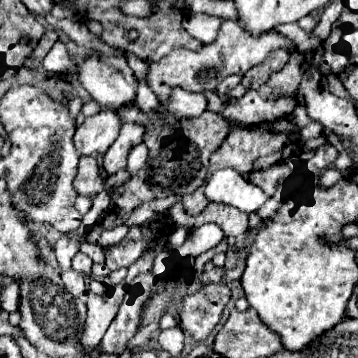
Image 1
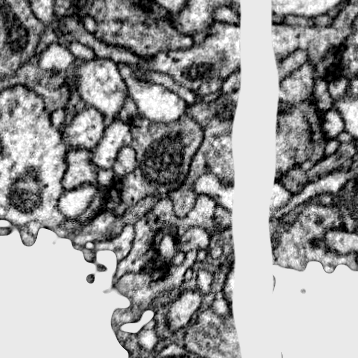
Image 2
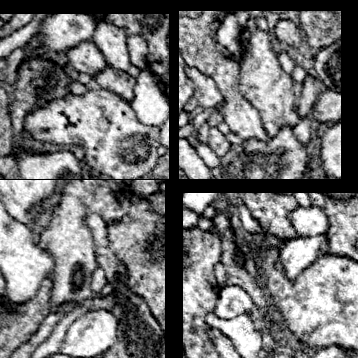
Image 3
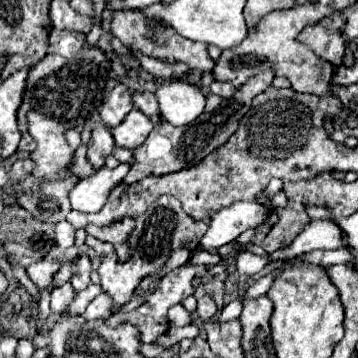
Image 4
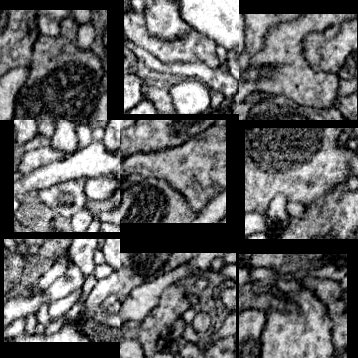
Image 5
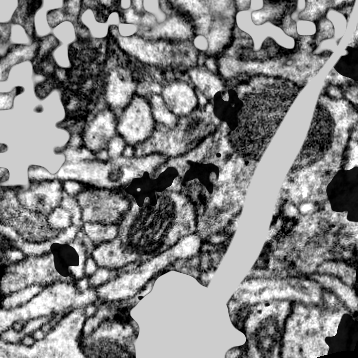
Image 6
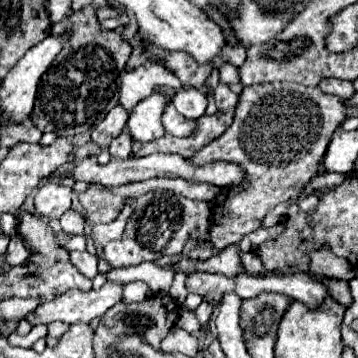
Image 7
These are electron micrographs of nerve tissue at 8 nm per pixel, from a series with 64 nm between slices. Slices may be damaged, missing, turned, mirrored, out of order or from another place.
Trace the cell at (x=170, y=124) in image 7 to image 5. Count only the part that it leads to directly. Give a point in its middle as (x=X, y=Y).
(x=161, y=99)

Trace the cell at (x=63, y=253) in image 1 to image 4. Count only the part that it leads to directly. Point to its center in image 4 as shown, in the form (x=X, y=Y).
(x=62, y=297)

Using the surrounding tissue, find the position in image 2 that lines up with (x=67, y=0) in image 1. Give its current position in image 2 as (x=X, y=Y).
(x=60, y=1)

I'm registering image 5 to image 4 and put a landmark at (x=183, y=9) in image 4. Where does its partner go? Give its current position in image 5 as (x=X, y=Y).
(x=187, y=3)

